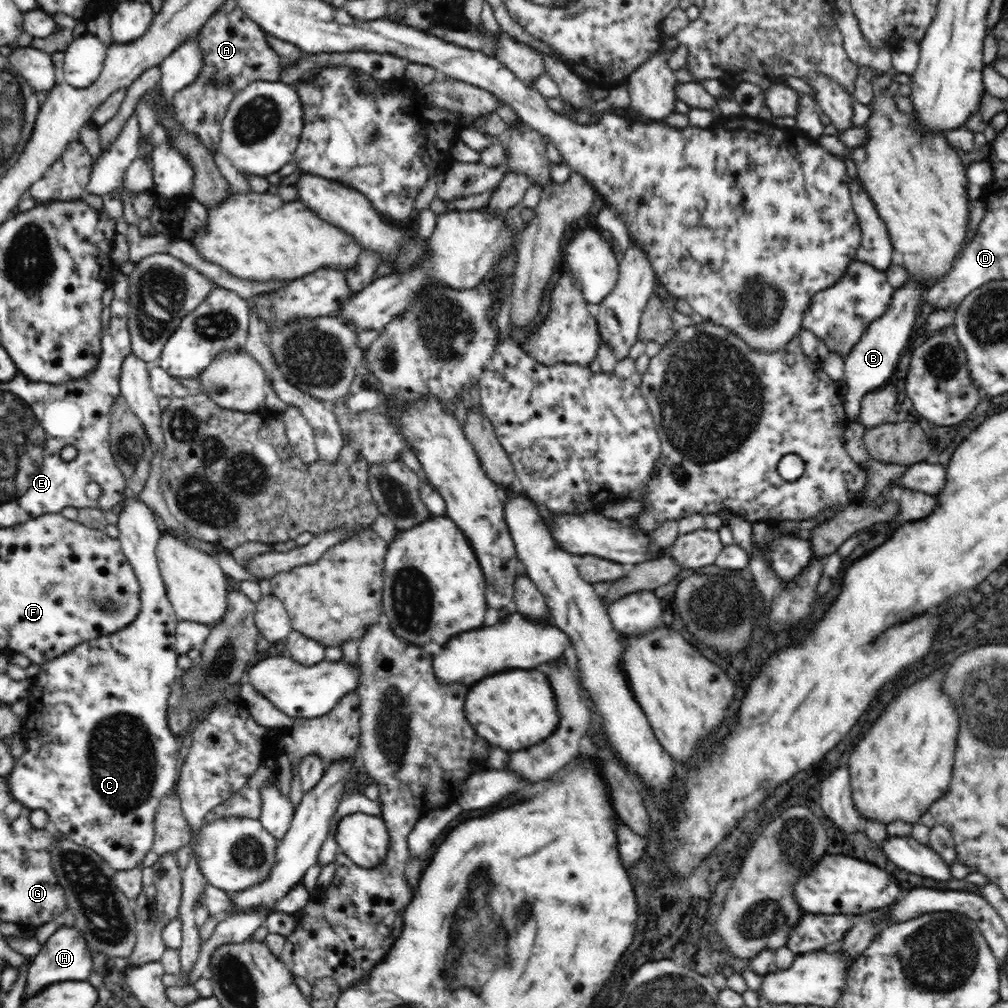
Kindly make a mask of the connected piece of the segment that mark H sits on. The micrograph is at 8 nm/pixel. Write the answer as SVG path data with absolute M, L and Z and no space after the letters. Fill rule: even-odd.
M60 923L56 932L46 940L40 952L32 958L21 1001L41 991L45 986L57 982L86 980L92 972L92 957L90 951L86 940L83 938L82 933L76 929L76 926L67 926Z

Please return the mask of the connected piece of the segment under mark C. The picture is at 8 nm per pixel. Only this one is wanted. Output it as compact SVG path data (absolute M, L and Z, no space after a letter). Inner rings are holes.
M125 497L120 504L122 505L122 510L118 514L118 522L116 524L120 530L117 540L120 541L122 551L126 555L128 562L132 565L140 585L140 612L138 612L136 618L127 627L121 628L111 635L102 635L77 644L70 651L57 656L55 659L43 662L39 666L40 674L38 674L38 677L28 690L28 701L33 705L35 711L30 712L24 720L23 734L27 749L19 759L15 760L14 768L10 771L10 774L4 776L14 800L23 804L26 808L30 808L32 811L38 810L38 808L45 810L49 817L50 828L53 831L64 835L64 837L72 840L74 843L78 843L81 847L88 847L92 851L100 853L100 856L104 857L104 861L108 863L113 872L141 867L141 860L144 860L154 842L157 808L165 796L174 794L175 784L179 777L178 767L181 763L181 759L178 756L180 745L176 741L174 733L170 732L167 723L169 694L171 693L171 688L178 680L180 672L178 671L178 654L175 647L178 617L176 617L174 607L167 597L167 590L157 563L156 548L158 540L161 538L162 527L160 523L156 523L152 509L140 499L136 497L127 499Z

